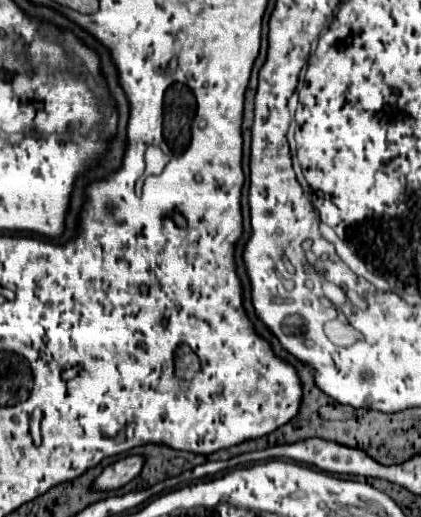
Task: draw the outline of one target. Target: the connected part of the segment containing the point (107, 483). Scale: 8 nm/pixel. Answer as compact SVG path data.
M127 456L127 458L121 458L117 460L115 464L107 466L103 470L103 474L95 480L95 488L97 490L113 490L113 488L121 488L123 484L131 482L139 472L141 468L145 466L145 456Z

